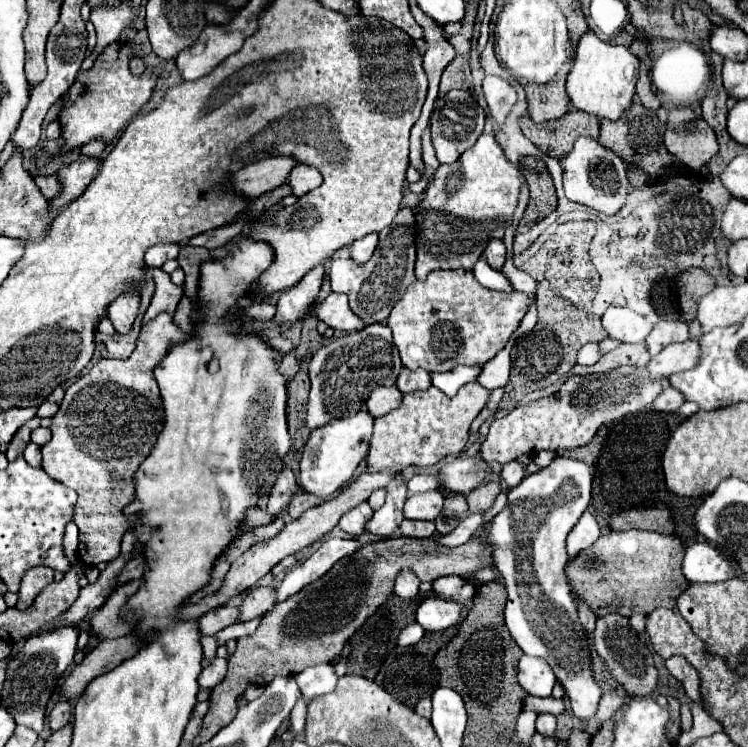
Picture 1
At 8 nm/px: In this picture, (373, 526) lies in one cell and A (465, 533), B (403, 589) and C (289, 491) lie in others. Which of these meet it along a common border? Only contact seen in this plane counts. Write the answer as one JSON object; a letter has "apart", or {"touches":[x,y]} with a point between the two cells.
{"A":"apart","B":"apart","C":"apart"}

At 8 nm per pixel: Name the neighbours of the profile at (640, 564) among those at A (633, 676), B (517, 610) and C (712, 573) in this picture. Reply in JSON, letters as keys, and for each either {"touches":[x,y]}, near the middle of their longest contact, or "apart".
{"A":{"touches":[613,612]},"B":{"touches":[568,580]},"C":{"touches":[682,568]}}

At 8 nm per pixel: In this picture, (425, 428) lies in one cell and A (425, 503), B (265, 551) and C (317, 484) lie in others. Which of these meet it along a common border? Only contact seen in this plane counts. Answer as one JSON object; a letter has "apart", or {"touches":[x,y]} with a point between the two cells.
{"A":"apart","B":{"touches":[381,471]},"C":{"touches":[370,438]}}

